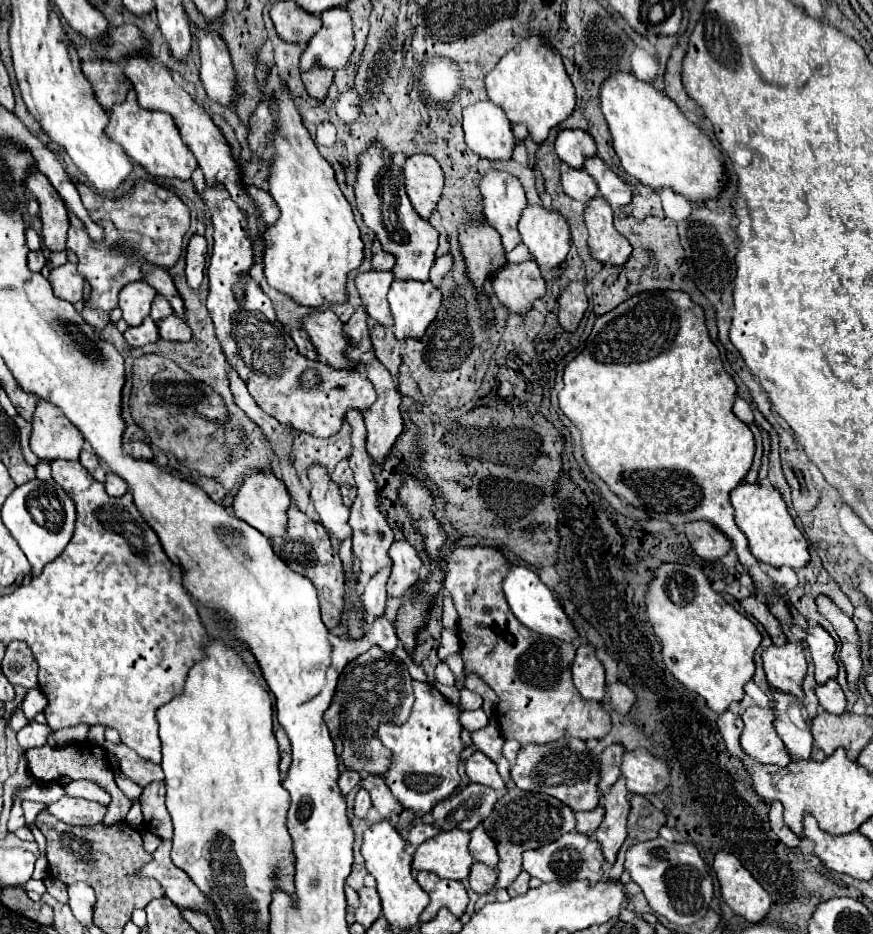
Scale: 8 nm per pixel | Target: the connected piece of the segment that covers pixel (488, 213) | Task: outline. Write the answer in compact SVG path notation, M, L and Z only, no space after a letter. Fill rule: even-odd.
M492 170L482 176L478 188L482 194L484 220L494 230L498 230L498 234L502 236L504 250L510 252L520 242L516 224L528 204L524 186L516 176Z

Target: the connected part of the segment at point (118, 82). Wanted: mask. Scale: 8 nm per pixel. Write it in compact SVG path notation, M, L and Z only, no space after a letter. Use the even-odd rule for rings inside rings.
M92 60L82 64L86 80L94 88L94 96L104 110L110 110L114 104L122 104L130 90L130 82L124 78L122 68L114 62Z

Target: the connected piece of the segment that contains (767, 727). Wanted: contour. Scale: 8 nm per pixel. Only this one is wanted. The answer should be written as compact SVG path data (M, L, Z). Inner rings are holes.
M750 706L744 710L742 720L744 720L744 732L740 736L740 744L742 750L752 760L760 764L776 764L776 766L790 764L786 746L772 724L774 720L772 709Z

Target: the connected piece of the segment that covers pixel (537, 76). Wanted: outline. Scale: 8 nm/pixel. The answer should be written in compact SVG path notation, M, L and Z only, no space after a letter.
M528 36L520 40L486 76L488 98L502 106L510 122L524 124L536 144L548 138L550 128L566 120L574 106L574 86L564 70L562 56L540 36Z

